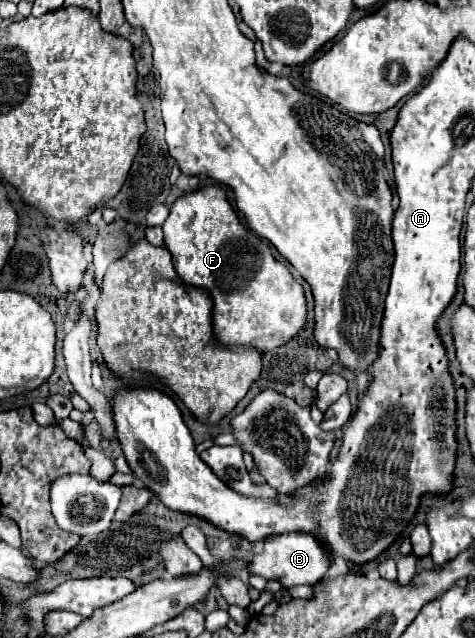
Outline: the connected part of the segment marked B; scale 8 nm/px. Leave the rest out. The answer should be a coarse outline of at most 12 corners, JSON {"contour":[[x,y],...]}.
{"contour":[[312,534],[256,544],[248,574],[316,584],[330,558]]}

